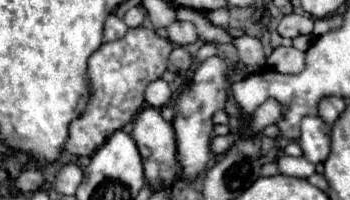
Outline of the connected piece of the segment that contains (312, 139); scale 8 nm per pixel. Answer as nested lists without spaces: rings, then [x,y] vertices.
[[[305,116],[301,120],[301,136],[297,144],[309,162],[325,162],[331,148],[331,126],[325,124],[319,116]]]

